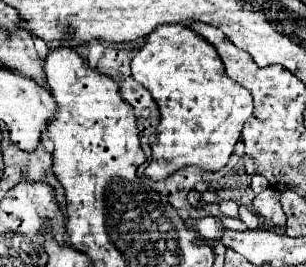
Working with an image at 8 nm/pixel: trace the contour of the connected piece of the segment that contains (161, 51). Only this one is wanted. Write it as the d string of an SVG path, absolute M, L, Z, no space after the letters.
M163 23L147 37L145 47L139 49L131 71L135 81L149 89L161 111L157 131L149 137L153 157L145 175L161 181L189 165L205 171L225 167L243 123L253 113L253 99L245 87L227 77L215 47L185 25Z

